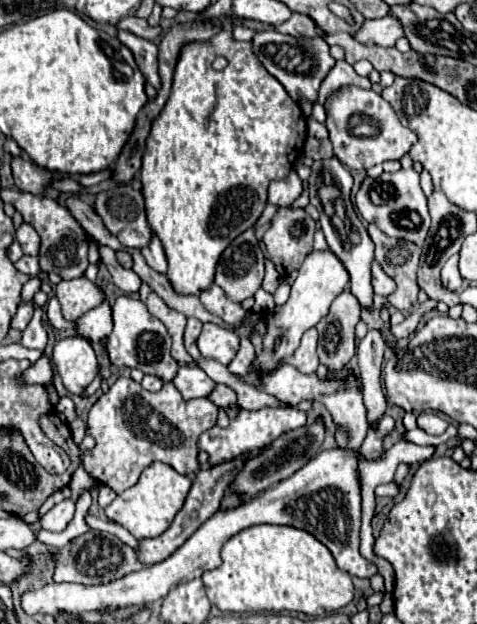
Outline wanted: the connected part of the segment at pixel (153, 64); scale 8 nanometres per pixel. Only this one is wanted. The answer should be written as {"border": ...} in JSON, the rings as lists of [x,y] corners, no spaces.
{"border":[[[119,31],[117,37],[121,39],[121,43],[125,43],[125,47],[129,47],[133,51],[133,57],[137,59],[137,67],[141,67],[141,73],[145,75],[145,79],[155,89],[159,89],[161,79],[157,73],[157,45],[153,41],[145,41],[129,31]]]}

